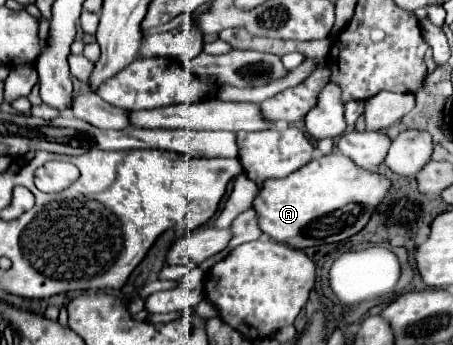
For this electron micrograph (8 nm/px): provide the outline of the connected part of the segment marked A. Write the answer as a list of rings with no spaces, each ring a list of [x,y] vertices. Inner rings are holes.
[[[328,154],[286,178],[272,178],[264,182],[264,188],[256,188],[252,180],[240,174],[234,180],[234,190],[226,200],[224,210],[214,218],[214,226],[228,228],[238,214],[252,208],[260,216],[260,228],[276,242],[284,242],[292,248],[308,248],[320,244],[342,242],[358,234],[372,218],[372,212],[380,206],[392,188],[392,180],[380,172],[364,170],[342,154]]]

